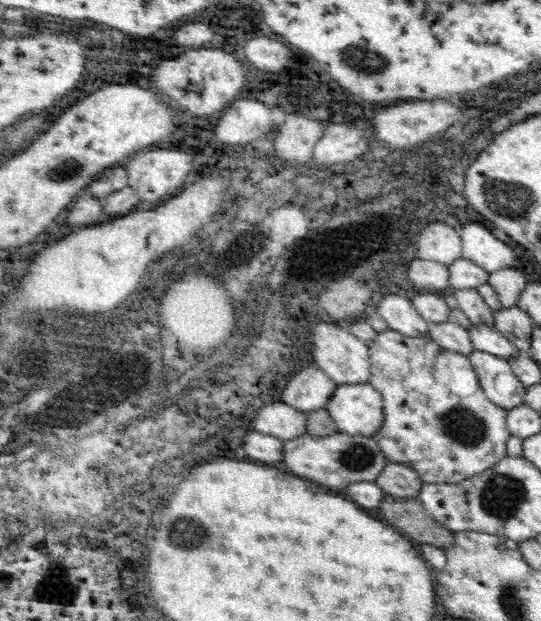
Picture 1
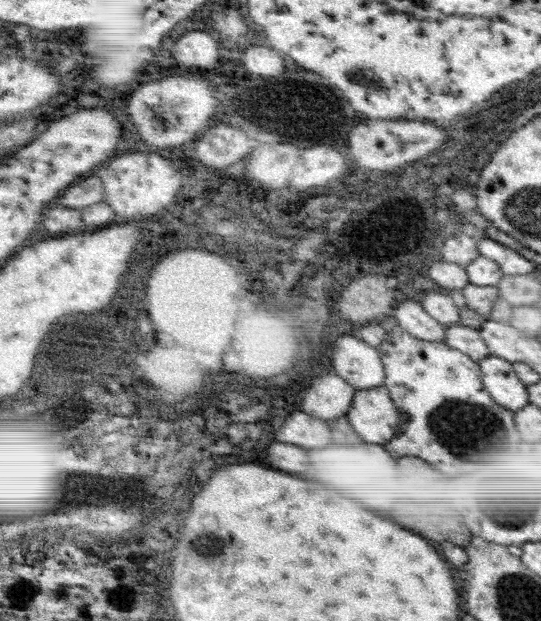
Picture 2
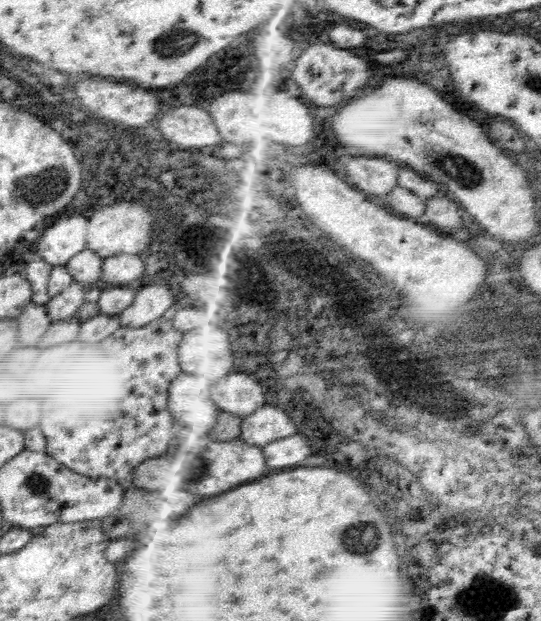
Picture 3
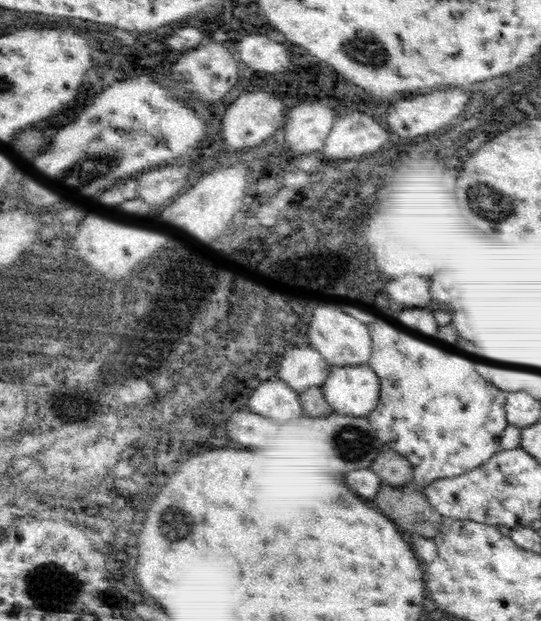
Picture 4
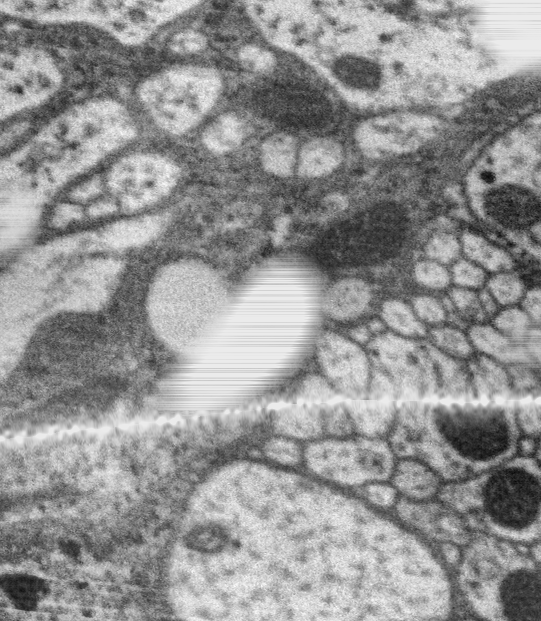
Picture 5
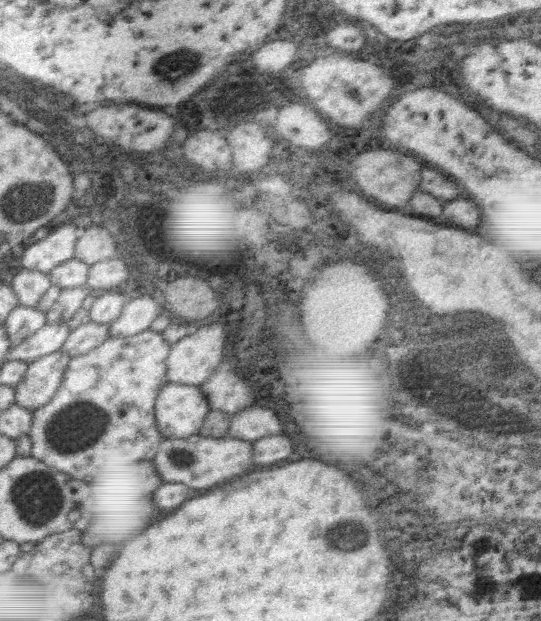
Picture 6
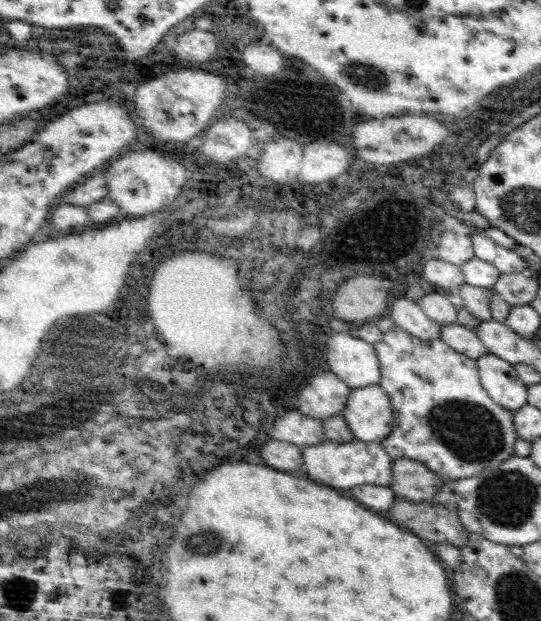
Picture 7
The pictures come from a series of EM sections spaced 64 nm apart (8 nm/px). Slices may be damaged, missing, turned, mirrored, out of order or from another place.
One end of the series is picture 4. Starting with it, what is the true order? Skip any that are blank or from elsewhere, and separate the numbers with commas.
4, 3, 1, 6, 5, 7, 2

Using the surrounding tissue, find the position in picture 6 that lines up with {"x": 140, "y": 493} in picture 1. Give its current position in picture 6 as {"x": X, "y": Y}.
{"x": 400, "y": 493}

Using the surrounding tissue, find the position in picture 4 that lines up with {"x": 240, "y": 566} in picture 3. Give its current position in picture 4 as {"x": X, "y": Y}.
{"x": 302, "y": 549}

